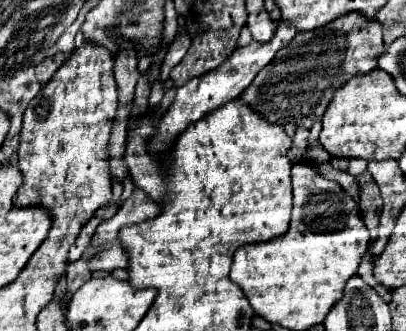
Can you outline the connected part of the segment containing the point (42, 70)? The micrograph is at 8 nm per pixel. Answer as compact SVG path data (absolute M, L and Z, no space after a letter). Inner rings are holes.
M58 53L58 55L54 55L54 57L46 59L46 61L42 61L42 63L36 67L38 81L40 81L42 85L46 85L46 83L52 79L52 75L56 73L56 69L58 69L64 61L66 61L66 55L64 55L64 53Z

